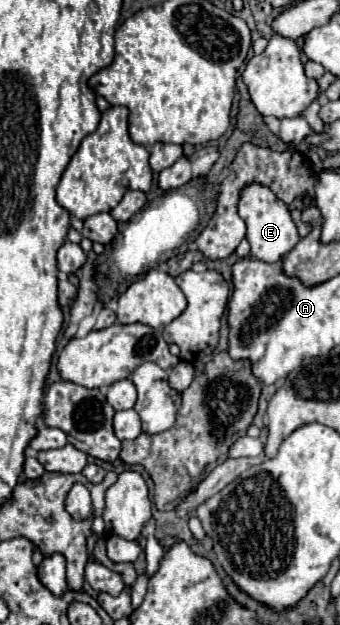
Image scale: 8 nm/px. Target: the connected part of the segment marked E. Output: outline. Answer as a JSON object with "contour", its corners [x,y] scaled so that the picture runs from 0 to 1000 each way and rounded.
{"contour":[[[741,291],[735,298],[712,301],[706,320],[700,320],[700,342],[706,349],[724,355],[724,381],[741,394],[741,410],[776,419],[818,419],[824,413],[835,413],[882,384],[871,358],[853,349],[853,336],[847,330],[788,301],[771,298],[759,291]]]}

